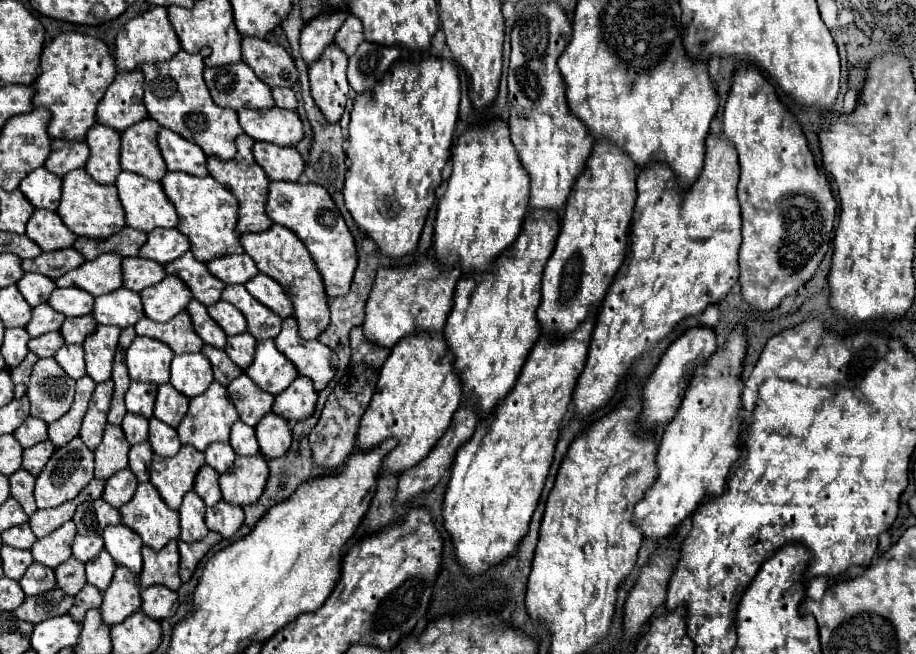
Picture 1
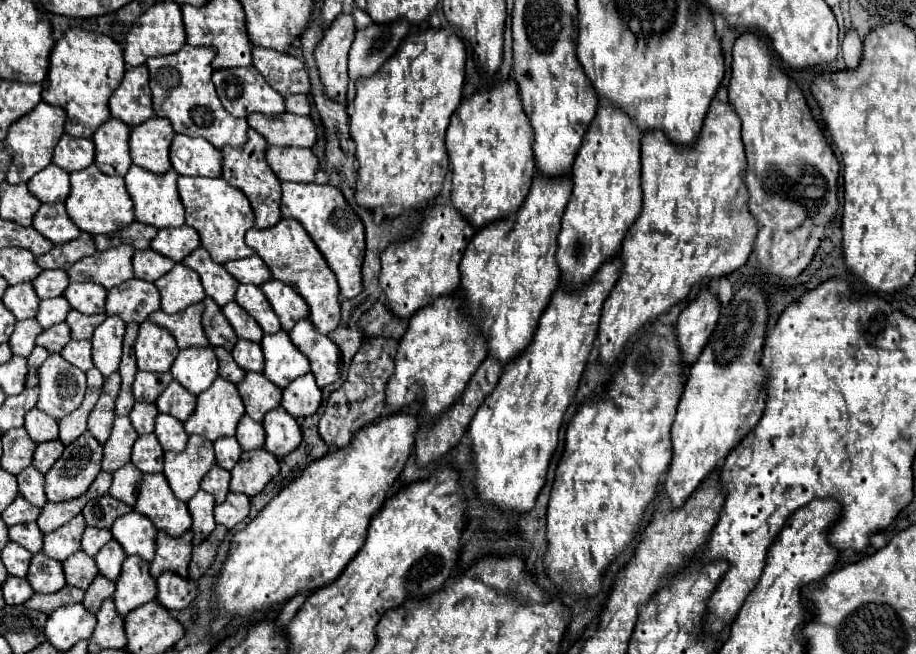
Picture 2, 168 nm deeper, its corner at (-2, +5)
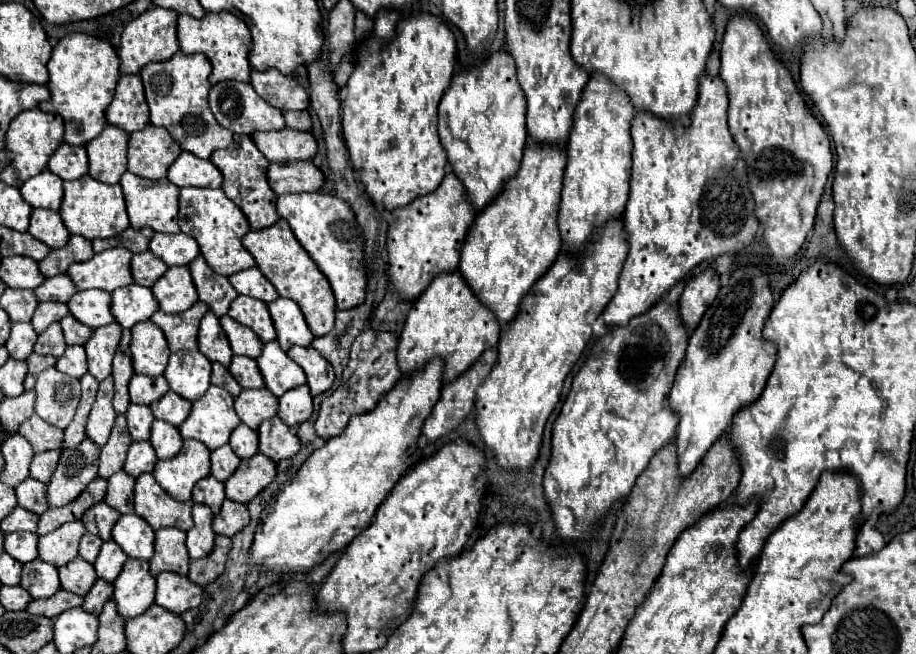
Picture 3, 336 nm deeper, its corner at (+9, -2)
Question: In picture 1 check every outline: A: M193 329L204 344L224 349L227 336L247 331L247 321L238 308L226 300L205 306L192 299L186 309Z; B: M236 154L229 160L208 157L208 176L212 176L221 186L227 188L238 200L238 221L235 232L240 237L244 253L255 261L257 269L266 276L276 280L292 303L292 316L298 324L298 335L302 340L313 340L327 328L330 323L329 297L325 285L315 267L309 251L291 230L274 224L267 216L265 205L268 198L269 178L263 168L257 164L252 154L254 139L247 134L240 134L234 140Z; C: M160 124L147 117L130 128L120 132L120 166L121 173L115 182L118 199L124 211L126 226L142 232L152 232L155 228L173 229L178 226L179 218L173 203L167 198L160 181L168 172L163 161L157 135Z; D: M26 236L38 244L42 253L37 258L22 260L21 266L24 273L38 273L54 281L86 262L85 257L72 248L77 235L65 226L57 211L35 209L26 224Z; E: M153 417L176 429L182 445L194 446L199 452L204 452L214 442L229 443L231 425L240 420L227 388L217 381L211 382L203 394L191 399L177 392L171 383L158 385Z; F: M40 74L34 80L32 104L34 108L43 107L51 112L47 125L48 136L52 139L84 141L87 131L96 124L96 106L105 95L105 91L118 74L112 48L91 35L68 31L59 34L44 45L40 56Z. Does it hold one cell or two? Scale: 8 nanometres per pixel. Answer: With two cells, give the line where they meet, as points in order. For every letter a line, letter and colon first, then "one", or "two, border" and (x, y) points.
A: two, border (206, 307), (207, 313), (227, 335)
B: two, border (273, 224), (262, 231), (246, 232), (239, 236)
C: two, border (122, 171), (128, 170), (159, 181)
D: two, border (71, 247), (56, 249), (42, 252)
E: two, border (190, 399), (188, 408), (176, 428)
F: one

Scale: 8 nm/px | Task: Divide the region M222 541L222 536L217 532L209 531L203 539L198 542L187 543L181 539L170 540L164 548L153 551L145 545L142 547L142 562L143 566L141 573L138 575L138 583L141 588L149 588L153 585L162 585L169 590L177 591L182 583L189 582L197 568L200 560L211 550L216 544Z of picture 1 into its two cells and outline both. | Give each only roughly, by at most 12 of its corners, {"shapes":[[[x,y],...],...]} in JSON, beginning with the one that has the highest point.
{"shapes":[[[209,531],[198,542],[178,539],[179,577],[189,582],[200,560],[222,541]],[[178,539],[157,552],[143,545],[142,589],[180,588]]]}

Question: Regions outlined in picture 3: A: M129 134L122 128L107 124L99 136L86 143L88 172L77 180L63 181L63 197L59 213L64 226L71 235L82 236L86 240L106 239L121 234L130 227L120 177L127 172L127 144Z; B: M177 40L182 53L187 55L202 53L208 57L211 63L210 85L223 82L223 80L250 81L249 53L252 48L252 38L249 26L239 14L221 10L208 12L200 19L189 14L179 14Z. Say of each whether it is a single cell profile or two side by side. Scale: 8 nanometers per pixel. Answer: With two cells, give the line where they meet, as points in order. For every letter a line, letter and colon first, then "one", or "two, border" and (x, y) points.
A: two, border (87, 172), (95, 179), (104, 183), (118, 184)
B: one

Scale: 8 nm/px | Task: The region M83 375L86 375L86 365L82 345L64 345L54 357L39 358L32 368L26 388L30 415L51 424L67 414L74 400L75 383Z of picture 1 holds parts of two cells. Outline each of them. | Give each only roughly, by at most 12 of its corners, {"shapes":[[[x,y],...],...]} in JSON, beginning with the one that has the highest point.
{"shapes":[[[64,345],[55,360],[73,381],[86,375],[82,345]],[[55,357],[39,358],[26,388],[30,415],[67,414],[75,383]]]}

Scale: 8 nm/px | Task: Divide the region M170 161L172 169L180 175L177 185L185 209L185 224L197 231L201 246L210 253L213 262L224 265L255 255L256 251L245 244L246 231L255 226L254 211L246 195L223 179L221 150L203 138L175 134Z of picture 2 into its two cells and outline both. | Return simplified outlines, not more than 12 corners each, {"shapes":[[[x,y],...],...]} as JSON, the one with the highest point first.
{"shapes":[[[175,134],[172,169],[180,176],[222,176],[221,150]],[[179,176],[185,224],[214,263],[256,254],[249,199],[223,176]]]}

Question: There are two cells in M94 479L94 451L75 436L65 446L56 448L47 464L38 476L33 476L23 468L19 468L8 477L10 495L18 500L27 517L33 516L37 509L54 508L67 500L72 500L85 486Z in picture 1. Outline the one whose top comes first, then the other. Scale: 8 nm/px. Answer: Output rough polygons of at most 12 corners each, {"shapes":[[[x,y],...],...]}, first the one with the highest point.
{"shapes":[[[75,436],[36,476],[37,509],[72,500],[94,479],[94,451]],[[23,468],[8,477],[10,495],[27,517],[37,511],[36,477]]]}

